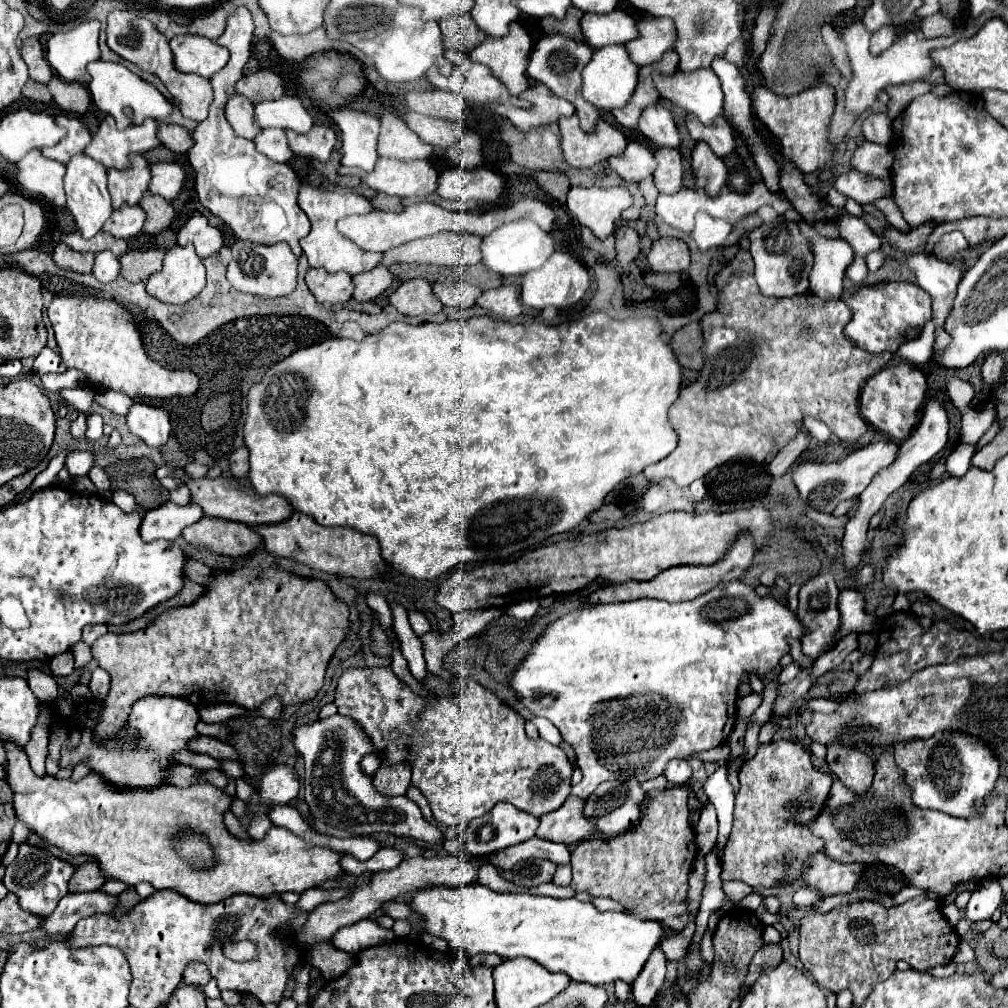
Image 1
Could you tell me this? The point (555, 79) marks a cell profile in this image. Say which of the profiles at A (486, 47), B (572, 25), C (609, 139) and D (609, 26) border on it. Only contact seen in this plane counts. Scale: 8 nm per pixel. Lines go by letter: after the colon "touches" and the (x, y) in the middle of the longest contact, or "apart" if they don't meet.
A: touches (528, 63)
B: touches (565, 37)
C: touches (582, 129)
D: touches (589, 45)

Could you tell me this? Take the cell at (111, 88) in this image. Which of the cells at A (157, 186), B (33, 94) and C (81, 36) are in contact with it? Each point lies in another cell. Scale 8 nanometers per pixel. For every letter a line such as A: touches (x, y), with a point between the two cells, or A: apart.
A: apart
B: apart
C: touches (89, 72)

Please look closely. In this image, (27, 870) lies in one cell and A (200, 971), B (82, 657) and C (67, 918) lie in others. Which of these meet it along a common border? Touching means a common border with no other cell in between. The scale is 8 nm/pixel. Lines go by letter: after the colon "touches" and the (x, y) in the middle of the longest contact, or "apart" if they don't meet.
A: apart
B: apart
C: touches (55, 906)

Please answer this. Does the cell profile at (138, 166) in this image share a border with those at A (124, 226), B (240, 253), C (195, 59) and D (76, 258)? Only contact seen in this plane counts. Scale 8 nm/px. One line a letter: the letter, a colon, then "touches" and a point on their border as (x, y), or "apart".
A: touches (125, 204)
B: apart
C: apart
D: apart

